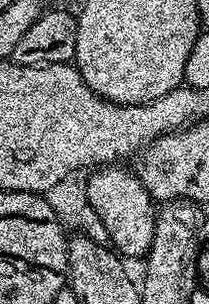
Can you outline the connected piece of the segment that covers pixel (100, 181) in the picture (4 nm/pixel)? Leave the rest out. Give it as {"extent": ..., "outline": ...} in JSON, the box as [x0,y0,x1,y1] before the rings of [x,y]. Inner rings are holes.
{"extent":[84,166,155,258],"outline":[[[101,166],[96,169],[86,179],[86,190],[84,199],[87,201],[88,207],[95,210],[95,214],[99,214],[99,219],[103,221],[103,226],[107,226],[107,234],[109,235],[109,244],[122,257],[138,256],[144,258],[149,254],[149,247],[153,241],[155,234],[155,202],[147,194],[147,190],[143,186],[143,182],[139,182],[136,171],[125,169],[125,166]]]}

